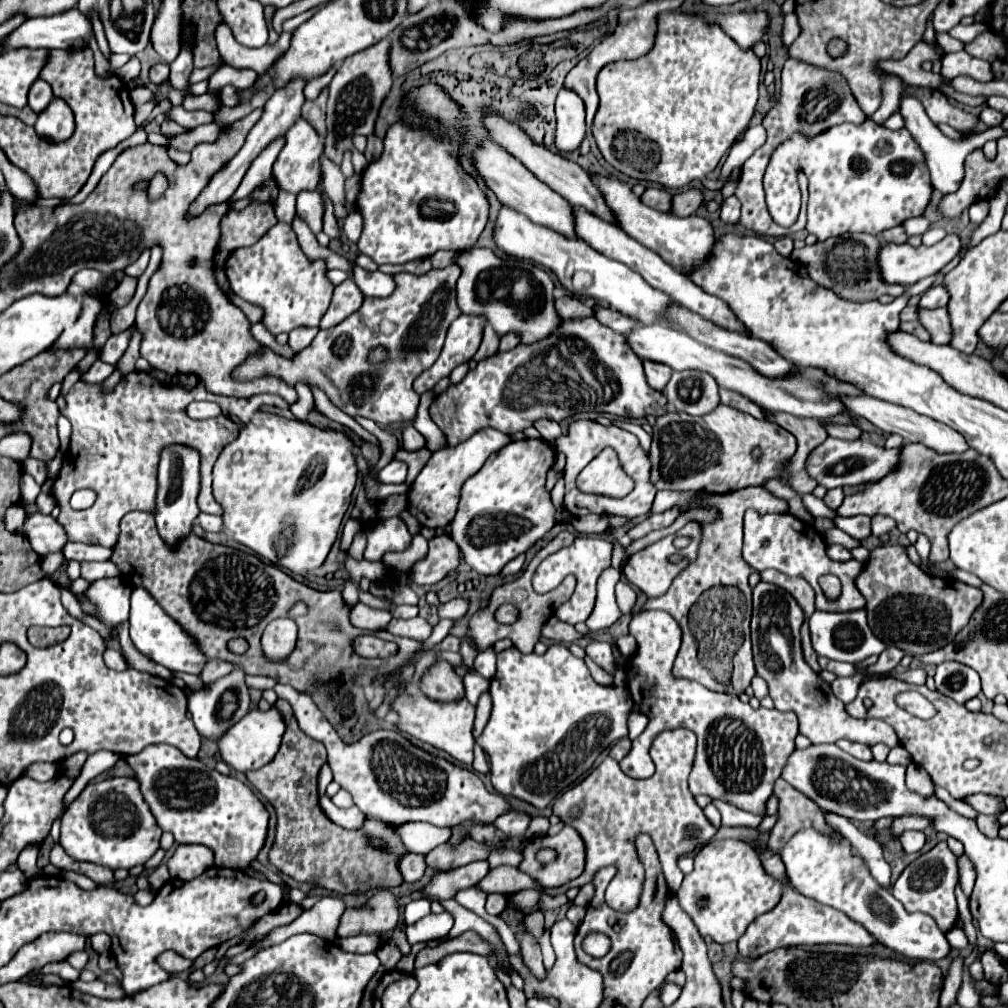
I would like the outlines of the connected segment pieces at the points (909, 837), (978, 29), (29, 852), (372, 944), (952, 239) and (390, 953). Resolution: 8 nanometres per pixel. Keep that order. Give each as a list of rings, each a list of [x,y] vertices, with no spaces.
[[[904,831],[904,833],[900,835],[900,843],[902,843],[902,849],[904,849],[906,853],[916,853],[916,851],[920,851],[922,845],[924,845],[924,841],[926,841],[926,837],[924,837],[922,831]]]
[[[972,23],[972,25],[956,25],[954,29],[948,31],[948,35],[962,43],[970,43],[978,33],[984,33],[984,31],[990,31],[986,23]]]
[[[29,845],[25,847],[17,859],[18,869],[30,880],[41,875],[41,870],[37,867],[37,857],[40,851],[39,845]]]
[[[354,935],[338,939],[338,947],[348,953],[374,953],[384,943],[384,937],[376,935]]]
[[[946,235],[940,243],[936,243],[932,247],[926,247],[926,245],[912,247],[910,243],[896,245],[896,243],[884,243],[882,241],[880,253],[878,253],[878,269],[882,273],[882,281],[886,281],[888,285],[910,287],[916,281],[920,281],[924,277],[932,277],[938,271],[942,271],[960,253],[960,249],[962,249],[962,243],[960,243],[958,235]]]
[[[390,939],[390,941],[386,941],[386,943],[376,951],[376,957],[380,959],[380,963],[382,963],[382,967],[384,967],[386,971],[392,971],[392,969],[396,969],[396,963],[400,961],[402,953],[400,953],[398,945]]]

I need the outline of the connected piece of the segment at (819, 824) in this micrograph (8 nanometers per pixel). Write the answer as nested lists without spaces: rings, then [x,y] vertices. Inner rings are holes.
[[[784,779],[774,783],[774,795],[778,797],[778,821],[770,831],[768,847],[780,851],[786,841],[802,827],[812,827],[822,833],[832,833],[824,815],[818,811],[818,805],[806,795],[798,793],[792,785],[786,785]]]

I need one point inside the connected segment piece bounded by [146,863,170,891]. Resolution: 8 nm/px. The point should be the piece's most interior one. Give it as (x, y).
(157, 878)

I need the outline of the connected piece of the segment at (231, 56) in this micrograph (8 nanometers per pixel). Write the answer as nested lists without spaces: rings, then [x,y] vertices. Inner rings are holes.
[[[226,23],[218,25],[218,51],[224,59],[224,65],[234,69],[254,69],[258,75],[264,74],[278,57],[278,53],[286,51],[290,45],[292,33],[284,33],[276,45],[264,45],[260,49],[246,49],[238,45],[230,27]]]

